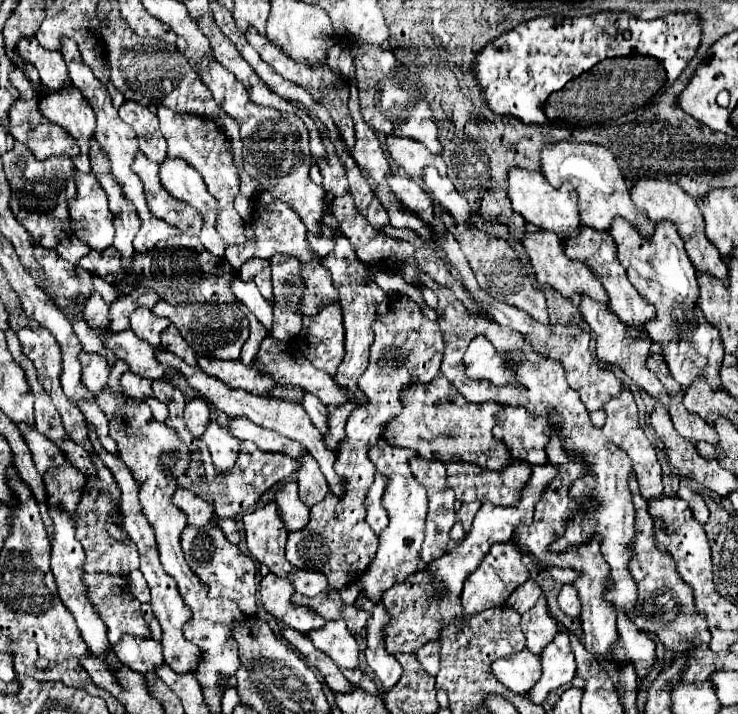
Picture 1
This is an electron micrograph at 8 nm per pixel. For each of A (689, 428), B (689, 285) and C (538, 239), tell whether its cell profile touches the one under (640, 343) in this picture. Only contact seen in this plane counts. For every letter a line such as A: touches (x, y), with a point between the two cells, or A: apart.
A: touches (669, 397)
B: touches (650, 338)
C: touches (592, 298)

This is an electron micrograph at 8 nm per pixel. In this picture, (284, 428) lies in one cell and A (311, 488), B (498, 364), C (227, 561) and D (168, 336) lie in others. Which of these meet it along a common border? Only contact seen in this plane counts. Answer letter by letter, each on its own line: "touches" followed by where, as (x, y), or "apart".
A: touches (320, 470)
B: apart
C: apart
D: touches (175, 354)

